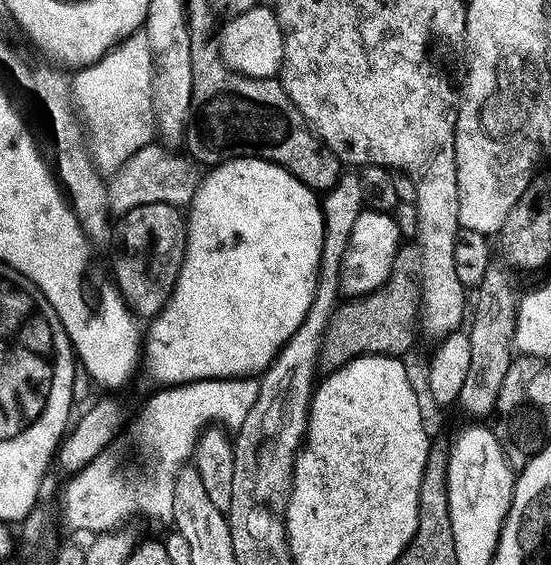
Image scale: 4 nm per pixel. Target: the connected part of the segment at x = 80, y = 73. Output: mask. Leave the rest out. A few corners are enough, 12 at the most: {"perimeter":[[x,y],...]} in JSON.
{"perimeter":[[129,35],[70,79],[98,170],[156,135],[153,59]]}

